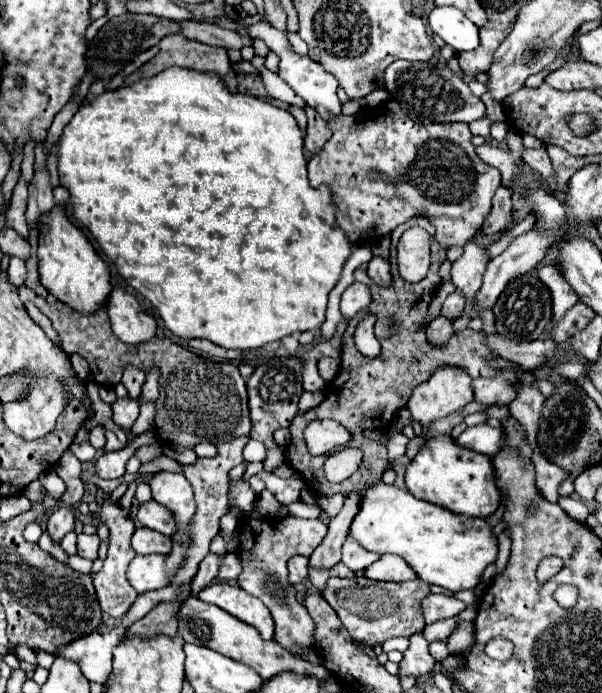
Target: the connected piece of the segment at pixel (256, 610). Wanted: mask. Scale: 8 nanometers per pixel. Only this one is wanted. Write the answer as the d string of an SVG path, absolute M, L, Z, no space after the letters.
M214 582L200 592L200 600L214 604L234 618L254 626L264 640L274 638L274 620L270 610L258 598L246 594L242 588L228 582Z

